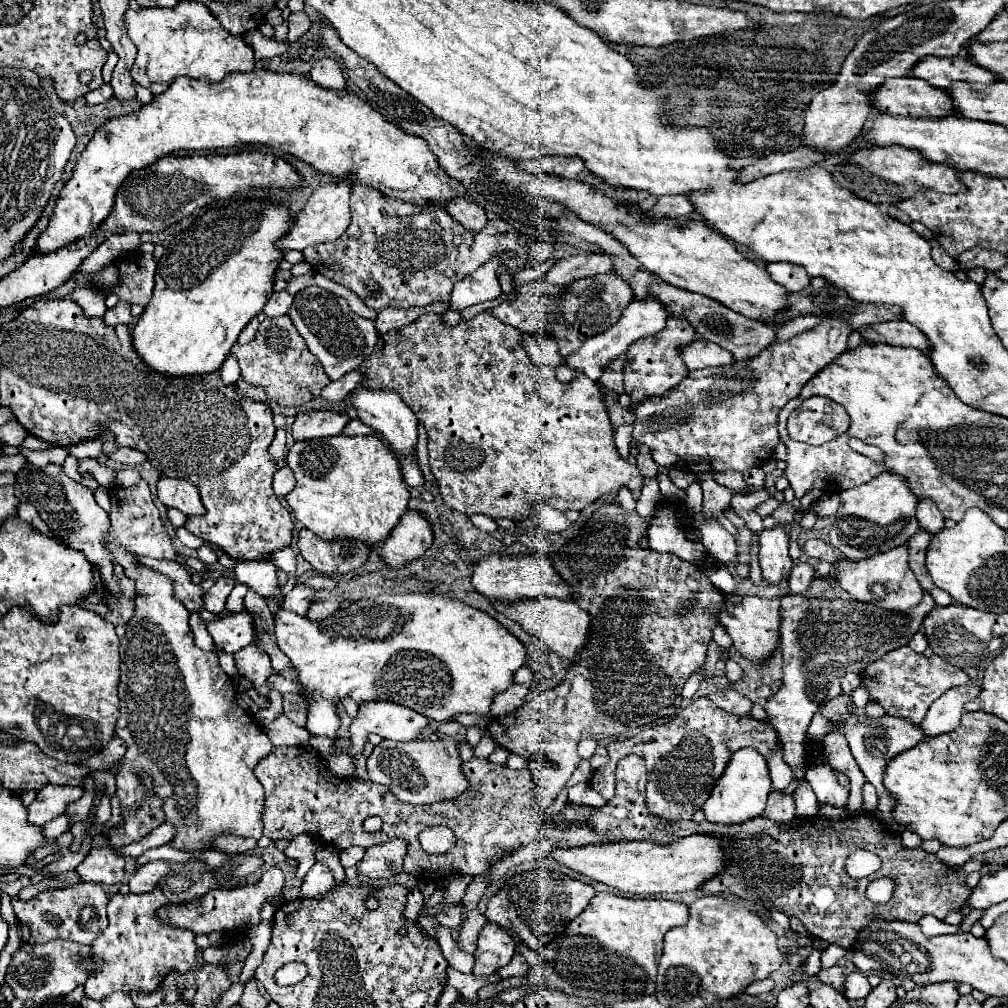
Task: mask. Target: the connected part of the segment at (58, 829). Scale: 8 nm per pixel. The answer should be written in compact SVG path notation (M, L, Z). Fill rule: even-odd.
M66 815L56 817L54 821L48 821L46 825L42 825L42 835L48 839L60 837L64 831L68 831L68 817Z

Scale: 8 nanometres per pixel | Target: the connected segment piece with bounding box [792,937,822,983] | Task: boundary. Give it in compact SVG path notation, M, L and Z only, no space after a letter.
M813 937L812 953L806 960L806 965L802 967L802 971L798 971L798 973L792 975L792 983L804 981L808 975L818 975L818 971L820 971L820 957L822 952L820 941L821 940L818 937Z

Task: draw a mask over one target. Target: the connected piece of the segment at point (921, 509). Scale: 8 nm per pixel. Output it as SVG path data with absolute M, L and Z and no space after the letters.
M920 501L918 509L916 509L916 519L918 519L918 527L930 535L938 533L940 529L944 529L944 517L942 513L936 509L936 505L932 505L930 501Z

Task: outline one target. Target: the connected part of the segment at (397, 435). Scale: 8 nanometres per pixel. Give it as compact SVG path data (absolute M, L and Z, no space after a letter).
M358 387L354 389L346 401L356 409L360 421L364 425L370 425L374 427L378 433L384 435L384 439L392 445L392 449L398 453L400 457L400 463L402 463L402 477L406 481L408 487L418 487L424 483L424 477L422 477L422 471L418 469L418 463L410 457L414 453L414 447L418 443L418 433L416 433L416 427L418 427L418 419L414 415L414 411L402 401L400 393L398 391L392 391L392 389L364 389L364 387Z

